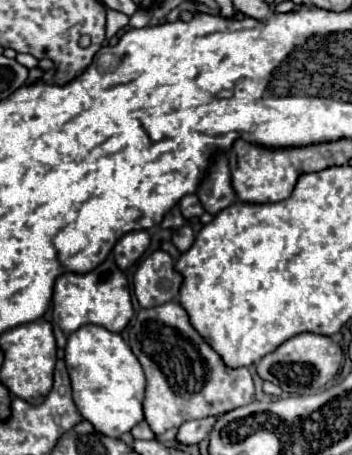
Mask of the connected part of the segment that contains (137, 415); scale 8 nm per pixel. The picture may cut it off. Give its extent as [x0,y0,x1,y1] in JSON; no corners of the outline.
[65,325,145,439]

